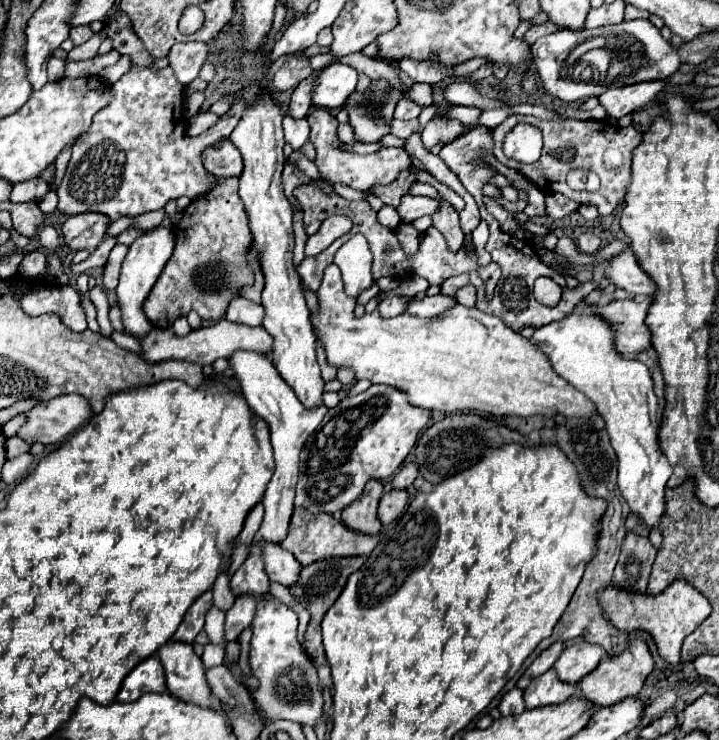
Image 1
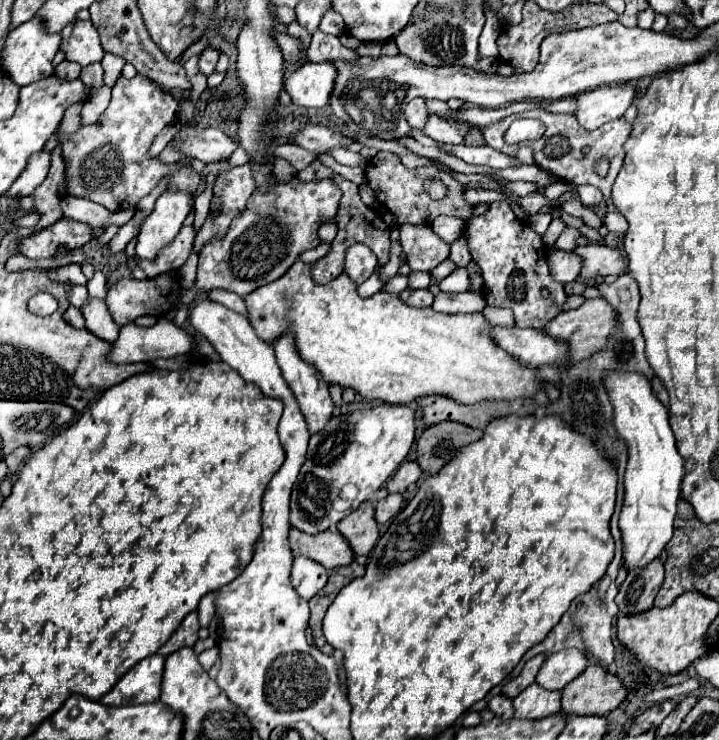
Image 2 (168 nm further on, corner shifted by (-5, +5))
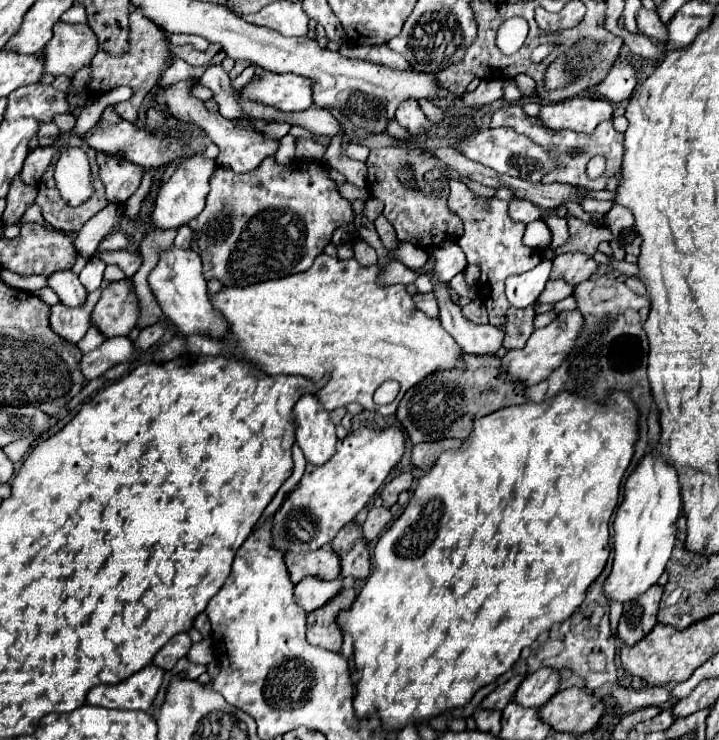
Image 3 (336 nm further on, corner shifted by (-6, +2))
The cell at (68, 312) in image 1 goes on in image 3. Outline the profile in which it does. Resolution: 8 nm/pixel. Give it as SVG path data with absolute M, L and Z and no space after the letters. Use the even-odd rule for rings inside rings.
M103 280L99 289L88 293L88 299L84 301L82 307L76 307L76 309L68 309L64 305L52 305L50 307L50 329L62 337L64 341L68 343L78 343L86 331L88 331L88 325L90 325L90 313L92 313L92 307L96 305L96 301L100 299L100 293L106 288L109 283Z

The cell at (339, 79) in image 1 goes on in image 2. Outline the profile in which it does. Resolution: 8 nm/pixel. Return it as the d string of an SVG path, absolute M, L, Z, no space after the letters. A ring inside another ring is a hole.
M329 60L319 64L307 62L285 80L285 90L297 106L323 108L331 100L337 74L335 64Z

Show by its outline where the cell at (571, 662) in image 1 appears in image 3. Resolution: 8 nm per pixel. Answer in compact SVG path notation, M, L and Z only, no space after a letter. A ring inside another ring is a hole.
M540 669L532 675L526 675L516 689L514 701L522 707L542 707L550 697L560 689L560 671Z

